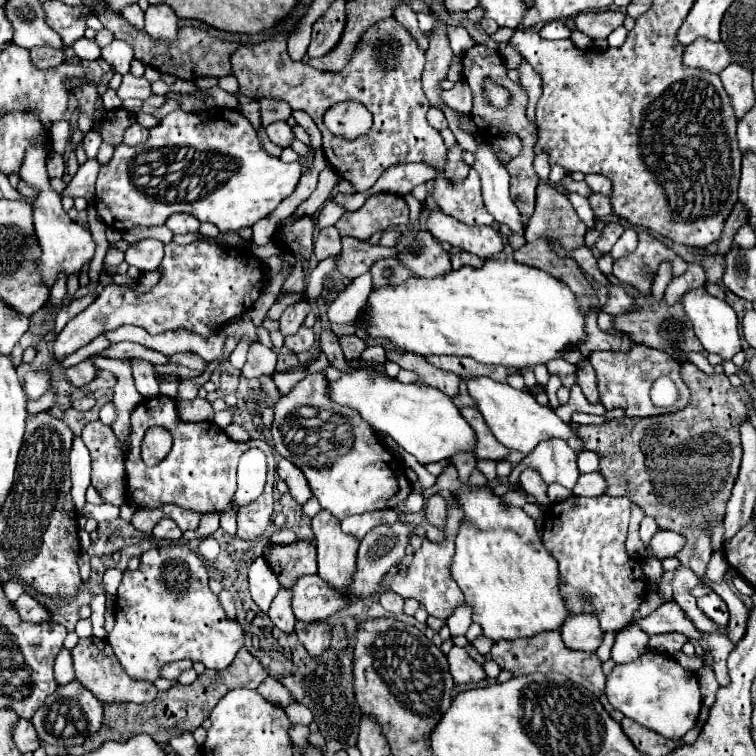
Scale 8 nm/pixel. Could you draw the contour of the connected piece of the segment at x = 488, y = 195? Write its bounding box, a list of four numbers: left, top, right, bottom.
[472,135,524,235]

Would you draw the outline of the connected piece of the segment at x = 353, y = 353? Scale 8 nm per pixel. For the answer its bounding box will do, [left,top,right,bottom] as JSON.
[340,335,366,361]

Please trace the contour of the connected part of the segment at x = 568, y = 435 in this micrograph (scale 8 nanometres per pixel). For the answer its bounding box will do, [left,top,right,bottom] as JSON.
[466,377,586,455]

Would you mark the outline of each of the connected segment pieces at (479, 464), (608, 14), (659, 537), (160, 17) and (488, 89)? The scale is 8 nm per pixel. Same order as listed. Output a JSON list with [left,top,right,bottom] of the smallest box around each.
[[476,461,496,483],[576,11,626,39],[650,531,686,559],[144,5,178,41],[484,79,510,107]]

